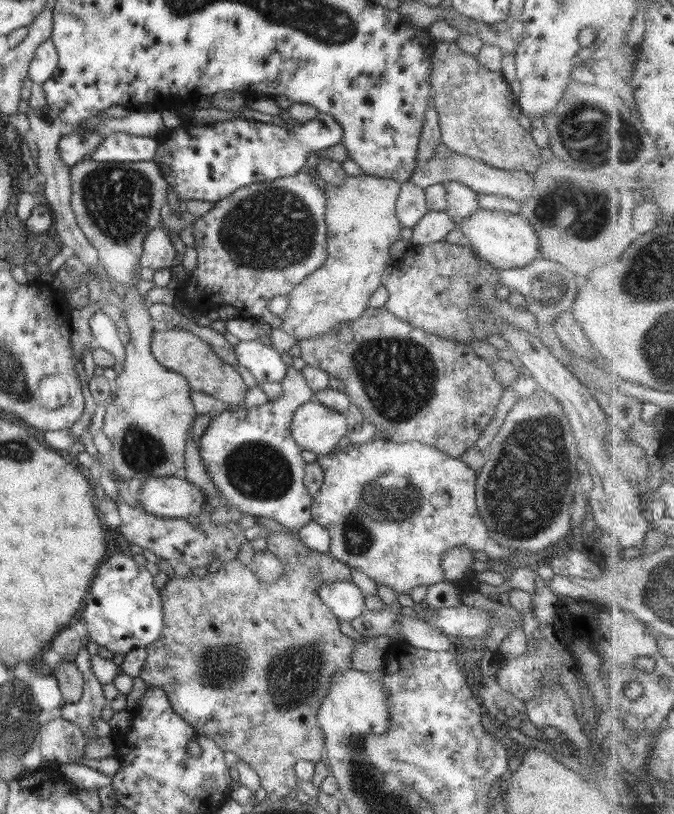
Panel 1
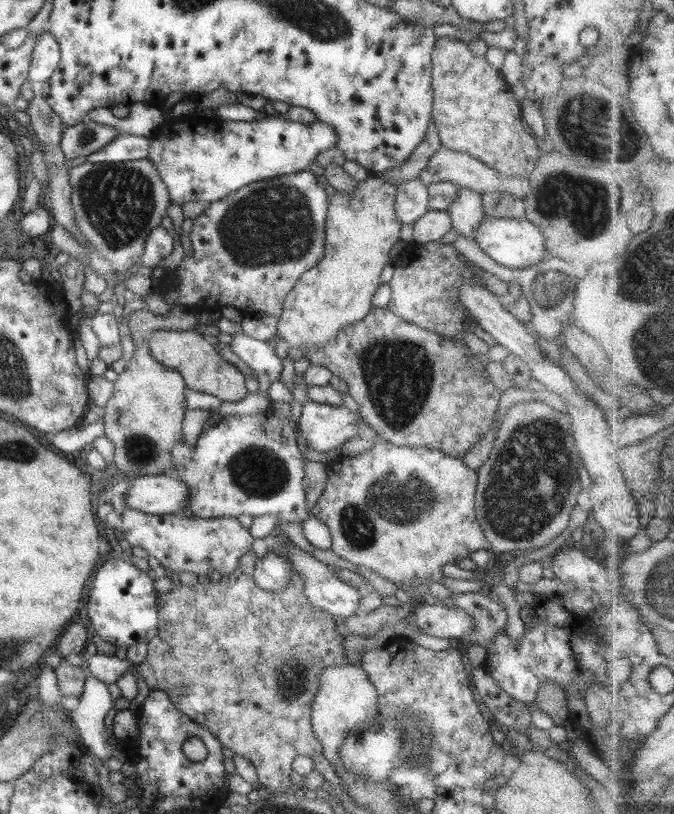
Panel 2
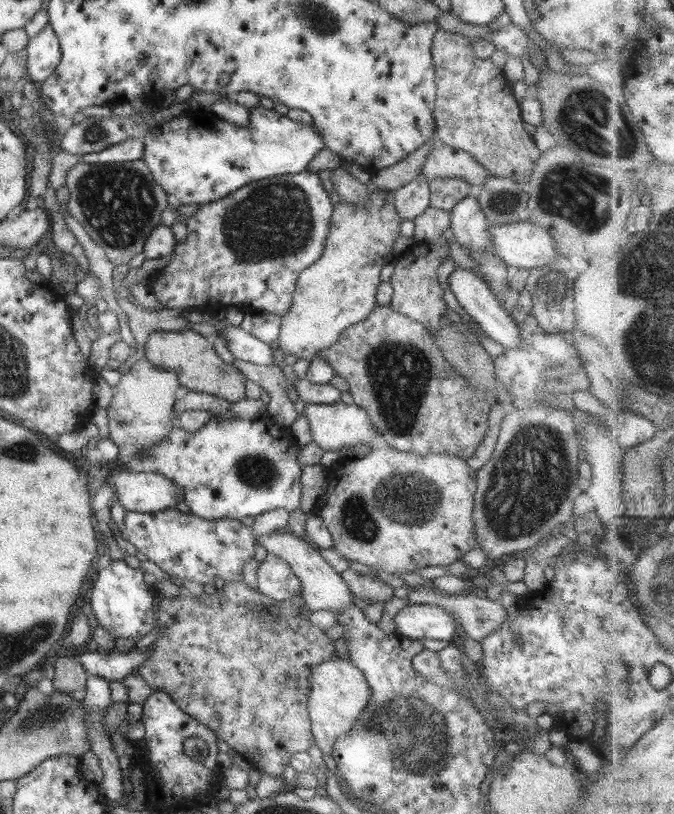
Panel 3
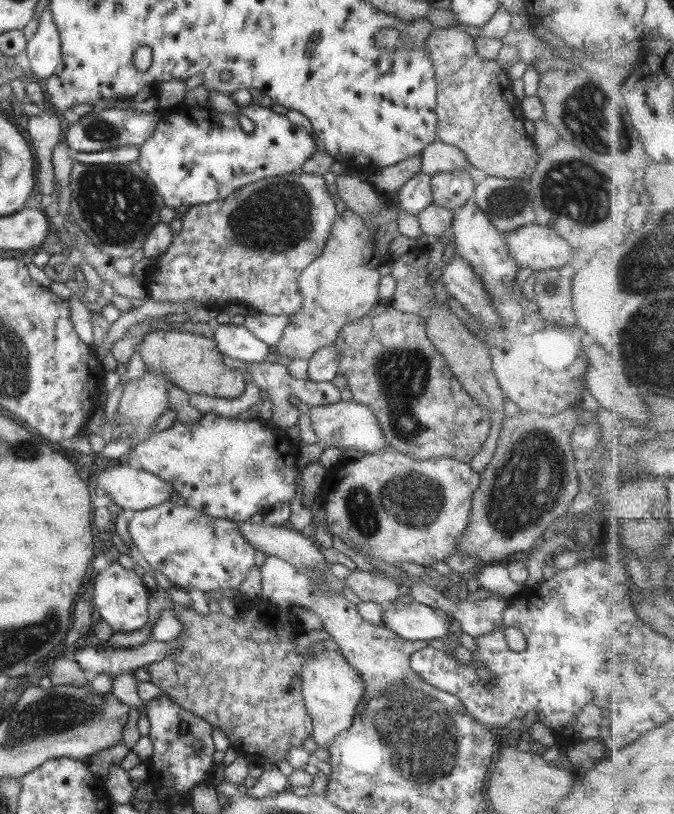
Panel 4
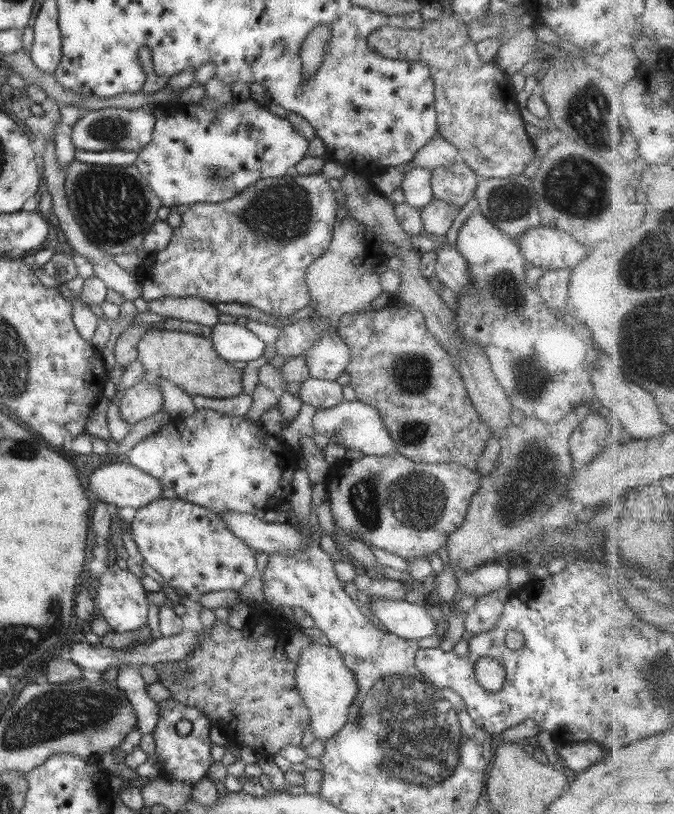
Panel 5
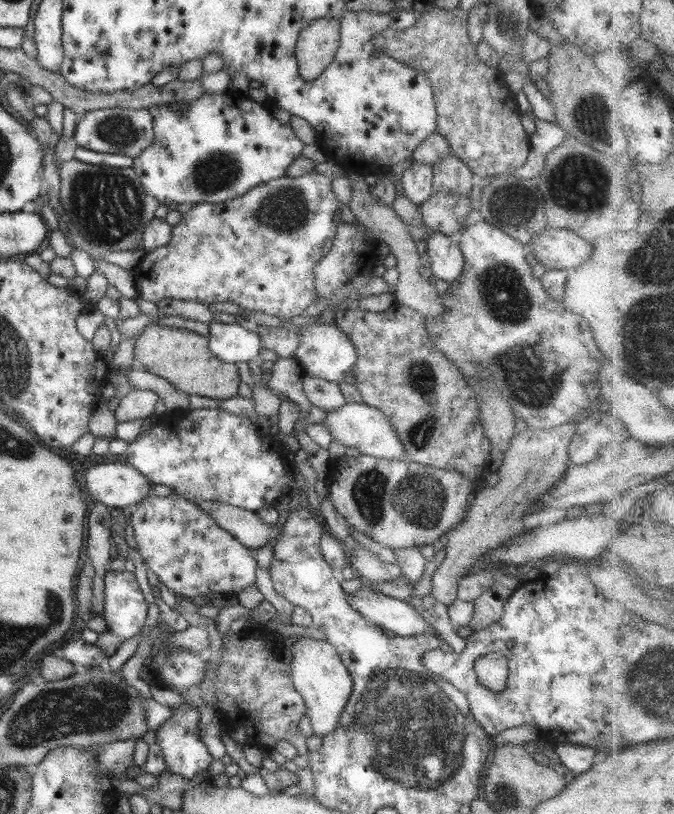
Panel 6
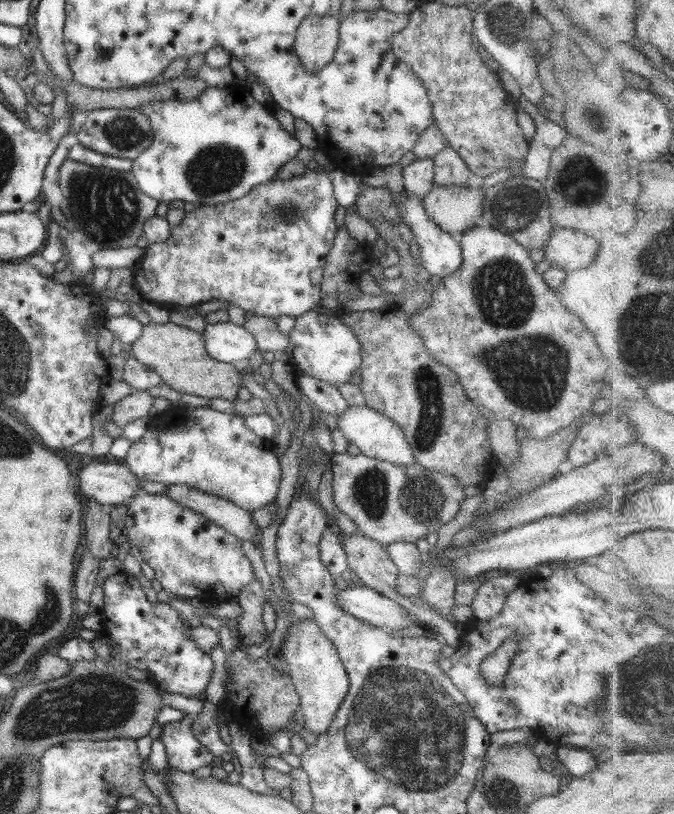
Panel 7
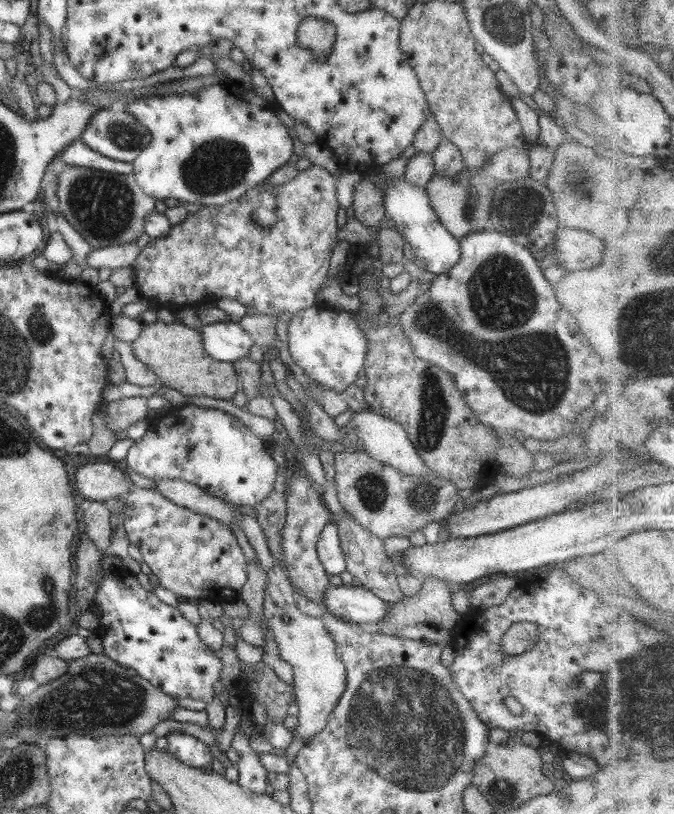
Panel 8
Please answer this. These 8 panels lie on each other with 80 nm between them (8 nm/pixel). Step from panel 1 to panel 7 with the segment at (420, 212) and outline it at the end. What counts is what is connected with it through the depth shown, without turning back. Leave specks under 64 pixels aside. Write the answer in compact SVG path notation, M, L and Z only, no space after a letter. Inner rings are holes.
M420 158L402 168L402 183L404 191L419 200L431 190L433 185L432 159Z

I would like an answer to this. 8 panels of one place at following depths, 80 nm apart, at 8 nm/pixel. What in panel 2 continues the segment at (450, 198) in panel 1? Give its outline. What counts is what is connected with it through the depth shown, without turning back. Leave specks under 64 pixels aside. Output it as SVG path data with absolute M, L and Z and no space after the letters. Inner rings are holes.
M465 187L457 191L456 200L446 212L449 214L451 227L458 236L471 239L475 237L475 227L479 227L484 218L481 197L479 193Z

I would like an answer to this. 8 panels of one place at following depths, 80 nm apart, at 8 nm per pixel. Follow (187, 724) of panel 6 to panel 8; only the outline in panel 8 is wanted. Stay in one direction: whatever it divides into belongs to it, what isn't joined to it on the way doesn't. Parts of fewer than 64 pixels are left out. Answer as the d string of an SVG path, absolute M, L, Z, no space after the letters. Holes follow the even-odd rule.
M171 733L165 740L167 754L184 765L200 769L212 760L210 748L189 734Z

